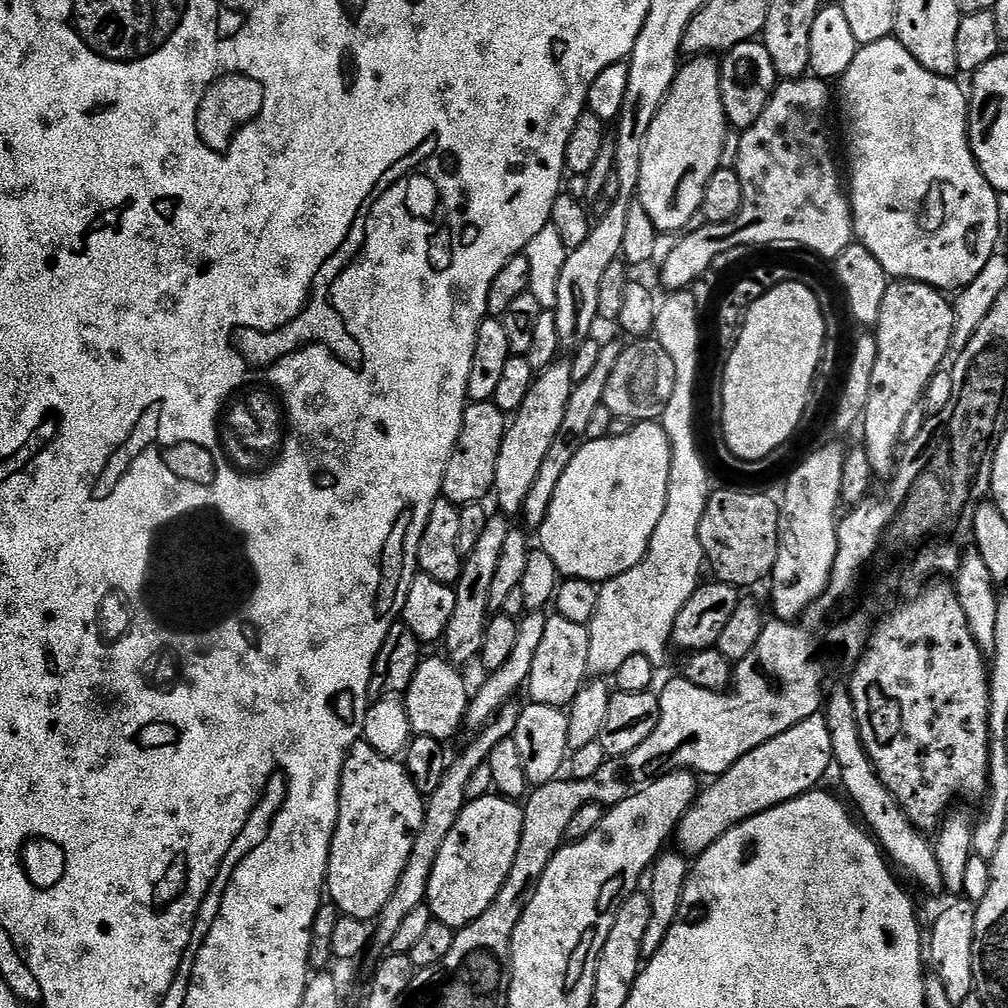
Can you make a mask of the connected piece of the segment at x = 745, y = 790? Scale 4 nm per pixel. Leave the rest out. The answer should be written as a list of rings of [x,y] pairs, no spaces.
[[[817,714],[790,726],[790,730],[778,734],[778,738],[762,742],[762,746],[750,750],[750,754],[738,758],[730,770],[715,777],[709,783],[712,785],[697,795],[676,826],[675,847],[689,858],[700,856],[735,824],[813,791],[833,764],[827,715]]]

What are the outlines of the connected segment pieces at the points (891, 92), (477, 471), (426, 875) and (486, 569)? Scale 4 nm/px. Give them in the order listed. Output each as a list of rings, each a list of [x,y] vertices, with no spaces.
[[[895,38],[879,40],[873,44],[857,47],[854,62],[850,62],[850,66],[838,81],[840,108],[844,111],[844,136],[848,139],[846,191],[848,201],[852,204],[852,227],[855,239],[864,244],[866,250],[870,250],[870,254],[874,254],[874,258],[878,258],[878,262],[882,262],[889,277],[897,280],[922,282],[931,288],[941,290],[949,290],[948,288],[959,290],[970,282],[974,282],[974,278],[978,278],[978,273],[982,271],[982,266],[986,266],[986,262],[990,262],[990,258],[997,255],[996,243],[1000,240],[1001,197],[990,186],[990,182],[986,182],[982,170],[976,164],[972,147],[968,145],[968,106],[970,100],[965,89],[963,92],[955,84],[956,82],[955,79],[939,76],[926,70],[926,66],[922,66],[922,62],[918,62],[918,58],[914,58],[914,54],[910,54],[910,50],[906,50],[906,46],[902,46],[902,42]]]
[[[478,400],[465,407],[462,430],[458,434],[456,448],[448,459],[444,481],[440,487],[443,499],[457,506],[478,504],[485,499],[483,496],[487,492],[489,495],[493,491],[498,450],[502,450],[502,438],[508,426],[506,413],[492,400]]]
[[[505,706],[475,733],[476,736],[460,753],[451,757],[446,774],[442,774],[442,786],[434,790],[432,796],[427,797],[422,826],[416,831],[414,838],[414,850],[410,850],[410,858],[406,858],[406,870],[402,870],[402,878],[398,878],[398,886],[394,886],[394,894],[390,894],[390,902],[382,906],[378,919],[374,924],[374,944],[383,950],[388,950],[394,939],[394,934],[401,928],[409,913],[418,906],[426,903],[428,887],[430,886],[430,874],[434,870],[434,862],[438,858],[438,850],[442,850],[442,842],[454,830],[454,822],[458,822],[458,814],[462,814],[466,798],[466,785],[468,779],[478,770],[478,766],[487,764],[490,758],[490,750],[498,746],[498,742],[509,739],[515,733],[520,717],[520,708]]]
[[[489,515],[486,530],[482,530],[482,538],[478,538],[474,550],[463,557],[460,576],[454,585],[454,614],[450,617],[450,626],[446,626],[442,641],[442,647],[448,651],[447,659],[457,666],[465,666],[471,660],[473,663],[482,650],[482,638],[490,619],[490,585],[494,583],[494,570],[498,570],[498,558],[502,558],[502,545],[506,542],[509,530],[509,521],[503,515]]]

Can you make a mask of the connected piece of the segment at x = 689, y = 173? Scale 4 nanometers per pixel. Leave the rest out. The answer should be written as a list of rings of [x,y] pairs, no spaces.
[[[708,54],[689,59],[676,73],[664,105],[658,110],[654,122],[650,122],[644,143],[642,174],[638,178],[636,191],[638,203],[646,210],[646,214],[650,214],[650,222],[654,222],[657,233],[683,233],[686,224],[698,216],[702,194],[706,194],[706,182],[710,182],[710,178],[722,167],[720,159],[724,153],[724,140],[729,135],[730,125],[722,100],[719,63]]]

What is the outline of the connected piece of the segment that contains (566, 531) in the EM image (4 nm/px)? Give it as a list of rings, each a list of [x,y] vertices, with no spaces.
[[[636,422],[633,423],[632,429],[628,434],[621,437],[612,437],[607,435],[603,440],[588,440],[581,444],[578,454],[566,466],[566,474],[562,474],[562,482],[558,482],[558,490],[554,490],[554,502],[550,502],[550,510],[538,530],[540,536],[539,547],[546,553],[550,554],[550,559],[554,561],[554,566],[560,571],[561,577],[571,578],[573,580],[591,580],[593,582],[603,582],[638,566],[650,546],[650,538],[654,534],[654,529],[658,526],[658,521],[662,518],[662,510],[666,510],[666,490],[670,482],[670,442],[664,429],[663,423],[660,422]]]

